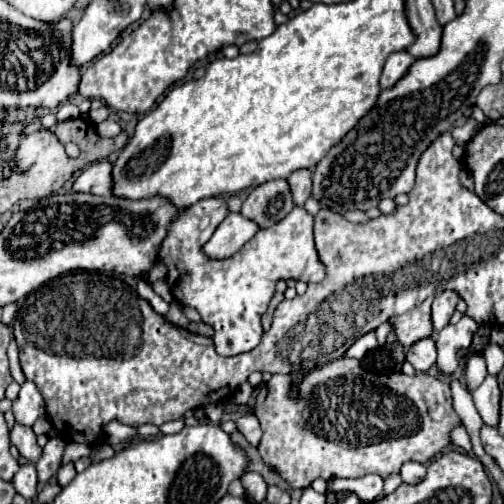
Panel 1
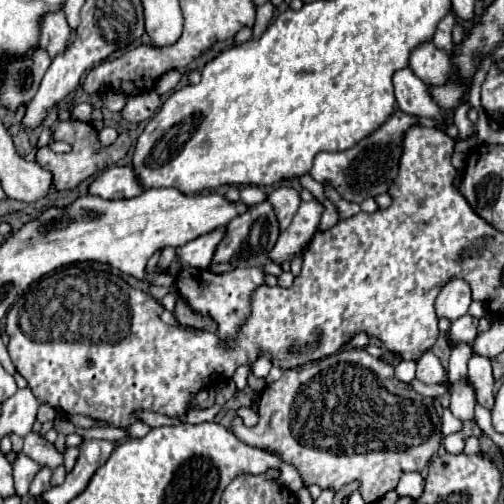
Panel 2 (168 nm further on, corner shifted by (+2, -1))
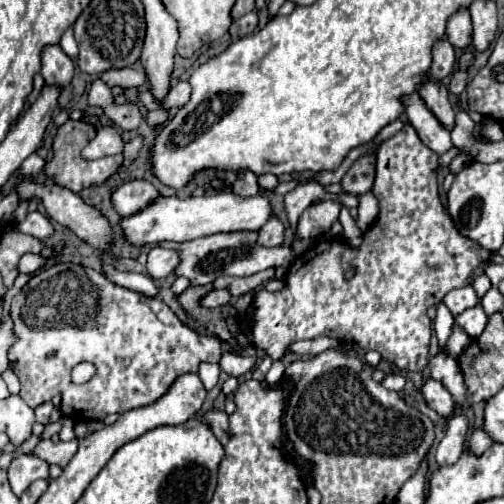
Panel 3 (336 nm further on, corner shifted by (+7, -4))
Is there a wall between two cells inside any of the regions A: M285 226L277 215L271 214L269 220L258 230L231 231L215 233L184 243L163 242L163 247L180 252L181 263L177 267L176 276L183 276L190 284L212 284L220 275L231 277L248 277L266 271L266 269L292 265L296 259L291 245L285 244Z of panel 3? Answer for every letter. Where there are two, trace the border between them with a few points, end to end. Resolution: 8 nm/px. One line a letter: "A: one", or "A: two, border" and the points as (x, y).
A: two, border (258, 230), (257, 241), (261, 245), (271, 247), (285, 244)

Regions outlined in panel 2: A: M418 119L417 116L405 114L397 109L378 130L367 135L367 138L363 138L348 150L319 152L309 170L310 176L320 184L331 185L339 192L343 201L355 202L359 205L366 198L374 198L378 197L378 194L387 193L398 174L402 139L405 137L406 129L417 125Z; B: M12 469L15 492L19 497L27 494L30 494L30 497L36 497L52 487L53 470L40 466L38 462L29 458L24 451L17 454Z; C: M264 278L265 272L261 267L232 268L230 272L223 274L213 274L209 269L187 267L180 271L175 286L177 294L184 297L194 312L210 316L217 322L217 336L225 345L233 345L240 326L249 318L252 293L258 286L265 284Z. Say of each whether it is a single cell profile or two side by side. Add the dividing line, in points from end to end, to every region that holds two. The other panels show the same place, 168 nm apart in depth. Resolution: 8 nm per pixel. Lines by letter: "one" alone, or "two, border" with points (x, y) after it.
A: one
B: two, border (43, 467), (29, 483), (29, 493)
C: one

